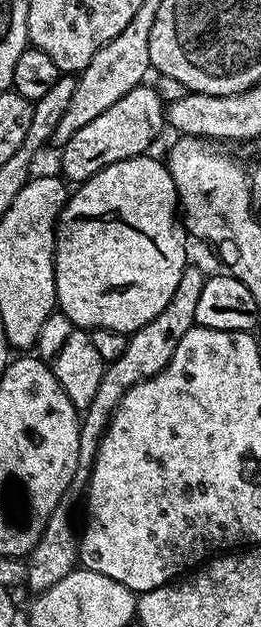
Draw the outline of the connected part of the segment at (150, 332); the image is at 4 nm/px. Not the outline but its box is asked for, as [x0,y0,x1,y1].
[27,263,206,591]

